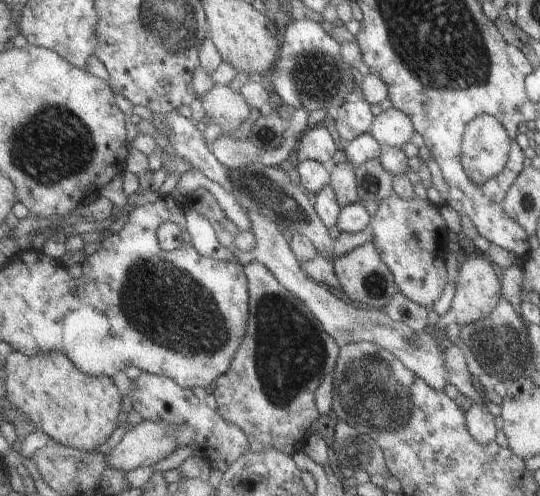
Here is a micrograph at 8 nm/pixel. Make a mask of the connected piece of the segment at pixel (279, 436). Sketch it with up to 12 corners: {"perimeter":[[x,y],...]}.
{"perimeter":[[265,264],[210,391],[250,451],[293,456],[339,346]]}

